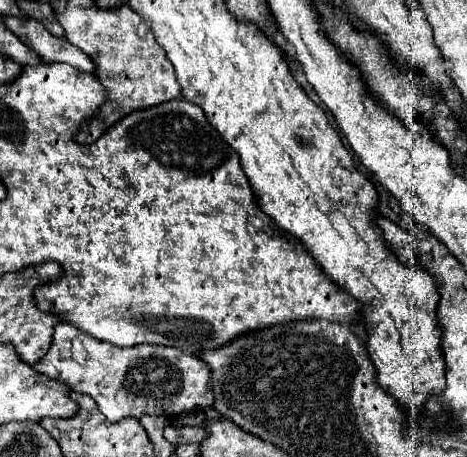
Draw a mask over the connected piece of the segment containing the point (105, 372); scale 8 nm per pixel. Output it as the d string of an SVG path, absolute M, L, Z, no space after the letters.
M65 322L55 326L49 352L33 368L51 380L67 384L75 392L91 396L109 422L119 422L127 416L141 418L145 414L173 418L183 410L193 410L195 406L195 410L205 410L213 404L209 366L197 356L153 344L121 348L101 342Z

